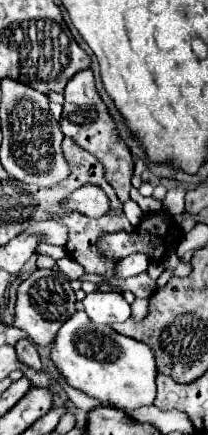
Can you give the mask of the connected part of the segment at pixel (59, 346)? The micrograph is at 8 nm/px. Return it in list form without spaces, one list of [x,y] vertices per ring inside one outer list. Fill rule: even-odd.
[[[77,311],[71,316],[71,320],[67,320],[59,328],[53,340],[51,360],[69,386],[93,398],[111,402],[125,410],[153,404],[155,400],[157,366],[151,348],[147,344],[117,334],[105,324],[90,324],[84,311]]]

